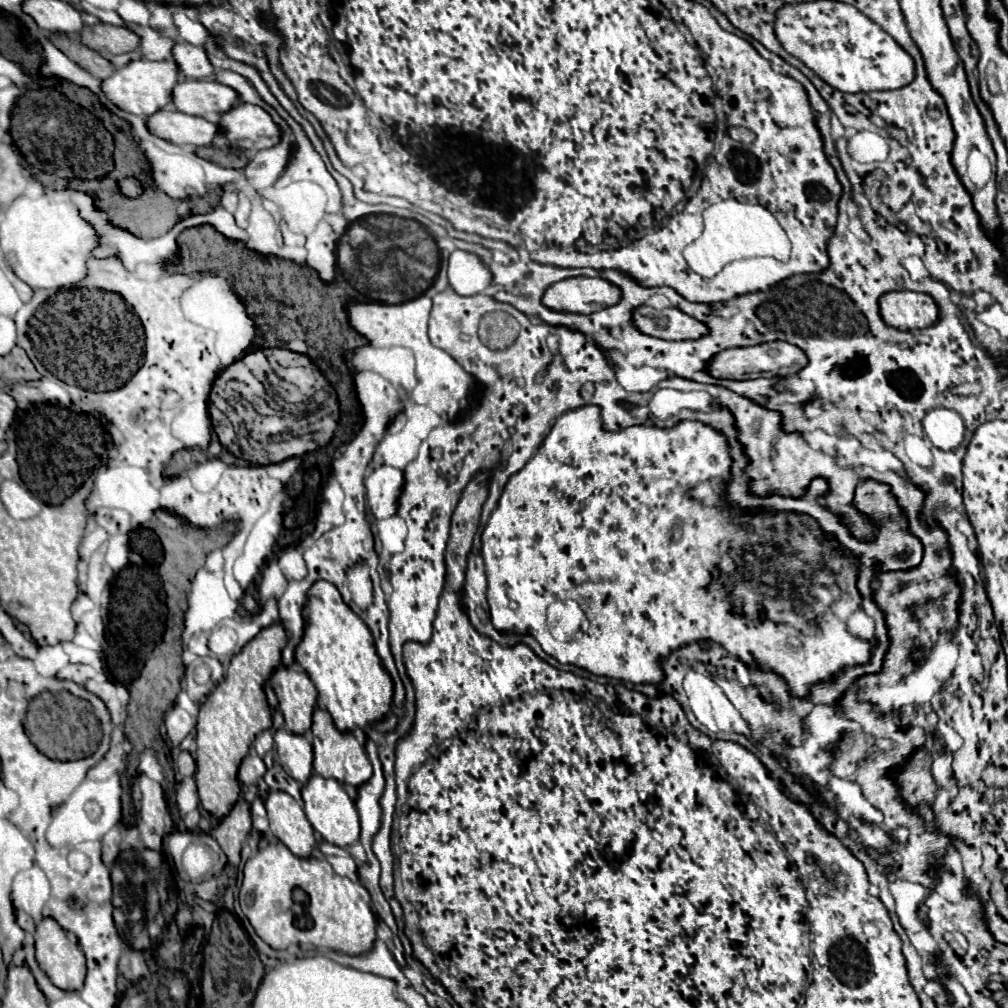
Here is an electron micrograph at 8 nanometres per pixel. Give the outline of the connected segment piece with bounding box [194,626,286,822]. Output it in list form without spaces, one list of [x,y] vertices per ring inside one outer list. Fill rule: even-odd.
[[[270,626],[260,630],[230,662],[228,670],[226,670],[226,678],[218,684],[218,688],[212,690],[212,694],[206,698],[206,702],[200,706],[200,714],[198,714],[198,722],[196,722],[196,786],[198,786],[198,796],[200,796],[200,804],[206,812],[210,812],[212,820],[218,822],[222,820],[232,806],[236,804],[238,796],[240,796],[240,784],[238,784],[238,766],[242,762],[242,758],[248,754],[248,748],[252,746],[254,738],[258,732],[266,730],[272,726],[272,716],[266,704],[266,696],[262,690],[264,680],[272,674],[272,670],[278,668],[280,664],[280,650],[286,646],[286,632],[282,626]]]

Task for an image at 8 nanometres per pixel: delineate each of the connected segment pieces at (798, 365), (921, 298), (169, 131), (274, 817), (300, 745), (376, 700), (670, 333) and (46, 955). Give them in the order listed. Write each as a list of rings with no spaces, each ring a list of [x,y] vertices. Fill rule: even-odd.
[[[766,342],[758,346],[748,346],[748,348],[730,348],[714,354],[706,366],[706,372],[714,378],[728,378],[728,380],[750,380],[750,378],[772,378],[780,376],[784,378],[786,374],[796,374],[802,370],[806,364],[806,356],[800,348],[788,344],[788,342]]]
[[[886,292],[878,300],[884,324],[898,330],[926,328],[938,320],[938,306],[928,294]]]
[[[162,108],[160,112],[148,116],[146,128],[158,138],[184,146],[208,146],[218,134],[216,124],[198,116],[176,112],[174,108]]]
[[[276,790],[266,798],[266,812],[272,834],[296,856],[310,856],[314,850],[314,832],[302,806],[286,792]]]
[[[280,728],[274,734],[274,746],[276,746],[278,762],[286,770],[286,774],[298,780],[300,784],[304,784],[312,776],[310,740],[300,734],[292,734],[286,728]]]
[[[316,580],[310,586],[302,616],[304,634],[294,650],[294,660],[316,686],[318,706],[330,712],[336,728],[342,732],[382,720],[390,712],[394,688],[376,656],[368,626],[344,604],[338,588],[326,580]]]
[[[638,306],[632,312],[632,324],[642,334],[662,340],[696,340],[708,334],[708,328],[702,322],[684,316],[678,308],[654,310],[650,306]]]
[[[52,918],[36,926],[36,960],[50,982],[66,992],[76,992],[84,984],[86,958]]]

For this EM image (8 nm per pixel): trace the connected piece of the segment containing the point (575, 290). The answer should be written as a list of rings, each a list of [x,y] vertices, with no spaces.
[[[566,278],[554,282],[542,294],[542,304],[556,312],[592,314],[620,300],[620,290],[600,278]]]

